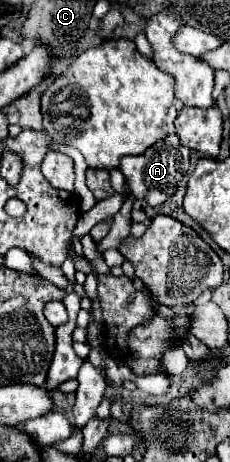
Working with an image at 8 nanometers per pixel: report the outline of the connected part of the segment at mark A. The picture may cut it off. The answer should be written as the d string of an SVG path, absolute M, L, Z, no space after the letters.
M170 134L164 140L158 140L152 148L148 148L140 156L124 156L120 160L118 168L124 174L124 178L130 186L130 194L134 198L146 200L148 206L158 206L158 204L162 204L162 202L166 202L174 196L174 192L178 190L182 178L188 174L190 150L180 144L176 134Z

